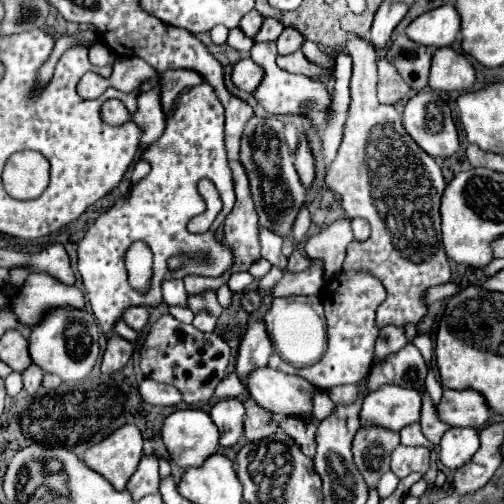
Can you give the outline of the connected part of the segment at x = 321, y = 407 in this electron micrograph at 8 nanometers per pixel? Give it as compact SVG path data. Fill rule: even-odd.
M316 390L316 394L314 394L314 418L316 420L328 418L332 414L332 408L336 408L336 406L330 400L330 396L322 390Z

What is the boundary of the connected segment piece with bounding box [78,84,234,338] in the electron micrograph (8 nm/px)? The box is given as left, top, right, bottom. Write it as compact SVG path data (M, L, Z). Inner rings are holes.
M210 84L194 86L178 96L172 108L172 116L166 118L164 136L160 136L156 144L144 150L144 160L152 164L150 174L138 180L136 184L132 184L126 196L122 196L120 200L114 202L112 208L102 212L88 226L86 236L80 242L78 272L88 290L92 312L98 318L106 338L114 336L114 324L122 320L124 312L130 306L160 306L164 280L186 278L190 274L216 278L226 270L230 270L234 264L232 248L216 240L218 226L224 222L224 216L228 216L234 206L234 178L230 172L226 146L224 146L224 106L220 104ZM188 146L204 146L204 150L196 150L196 148L192 150ZM202 178L214 182L224 202L224 210L216 216L216 222L210 226L208 232L192 234L188 232L188 222L192 220L192 216L202 214L206 208L196 188L196 184ZM136 240L146 242L154 254L152 290L146 294L138 294L128 284L128 274L126 274L125 254ZM178 252L186 252L190 256L208 254L208 262L188 262L178 272L172 274L166 268L166 260L168 256L174 256Z

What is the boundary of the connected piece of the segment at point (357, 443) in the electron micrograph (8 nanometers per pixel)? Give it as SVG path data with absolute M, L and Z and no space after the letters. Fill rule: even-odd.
M360 428L352 442L352 456L366 484L374 488L390 470L390 454L400 444L398 432L384 428Z

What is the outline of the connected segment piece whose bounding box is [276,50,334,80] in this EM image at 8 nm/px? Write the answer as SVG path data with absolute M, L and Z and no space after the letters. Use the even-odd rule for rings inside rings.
M300 50L285 56L278 55L276 62L283 70L294 72L294 74L304 74L304 76L308 76L312 80L316 80L320 76L322 78L334 78L334 70L332 68L320 68L320 66L312 64L310 60L306 60L306 56Z

